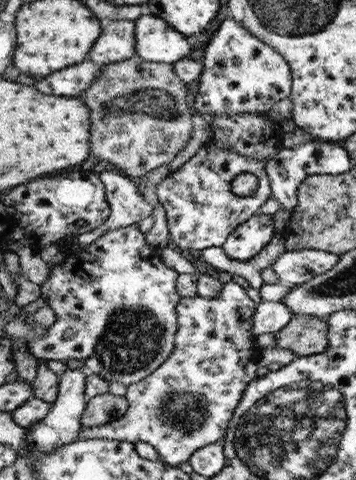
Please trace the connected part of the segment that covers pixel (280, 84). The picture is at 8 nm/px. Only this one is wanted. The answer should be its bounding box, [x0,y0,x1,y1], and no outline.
[193,18,293,115]

